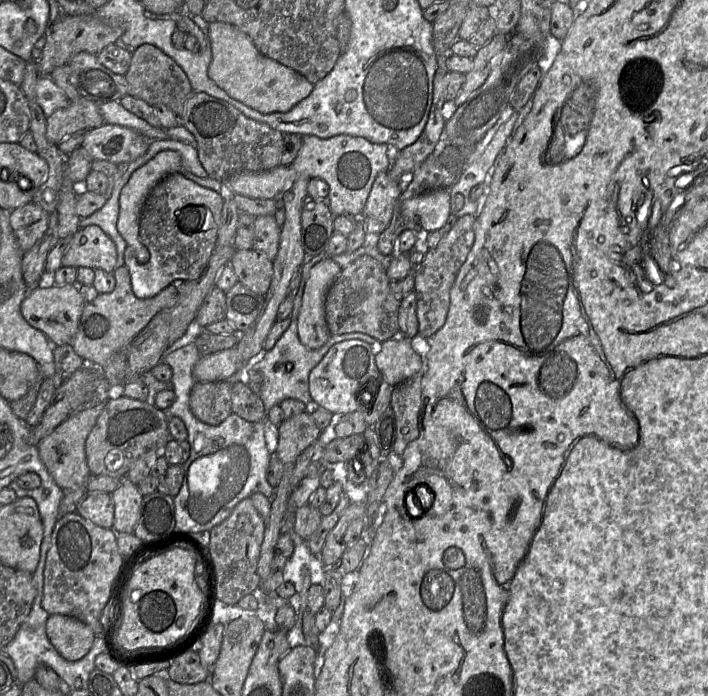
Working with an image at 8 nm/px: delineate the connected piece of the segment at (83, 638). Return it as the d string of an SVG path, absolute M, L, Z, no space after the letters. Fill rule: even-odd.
M49 615L46 634L61 657L75 662L86 656L93 646L96 635L82 621L64 615Z

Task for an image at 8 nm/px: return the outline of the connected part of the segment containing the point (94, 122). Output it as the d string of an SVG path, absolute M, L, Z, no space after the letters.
M79 98L56 110L46 122L46 138L58 145L68 136L82 131L91 130L104 124L104 119L97 103Z

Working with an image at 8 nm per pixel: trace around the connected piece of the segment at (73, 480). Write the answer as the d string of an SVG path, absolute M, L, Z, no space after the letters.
M96 404L74 413L43 438L37 446L42 462L56 484L63 490L86 487L86 483L90 478L90 470L86 460L85 443L105 404Z

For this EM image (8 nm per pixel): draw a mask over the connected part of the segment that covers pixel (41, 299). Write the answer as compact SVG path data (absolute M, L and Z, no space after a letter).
M78 284L65 286L38 287L29 292L21 304L21 313L34 328L43 332L56 346L72 345L78 331L80 318L85 306L85 299L79 292Z

